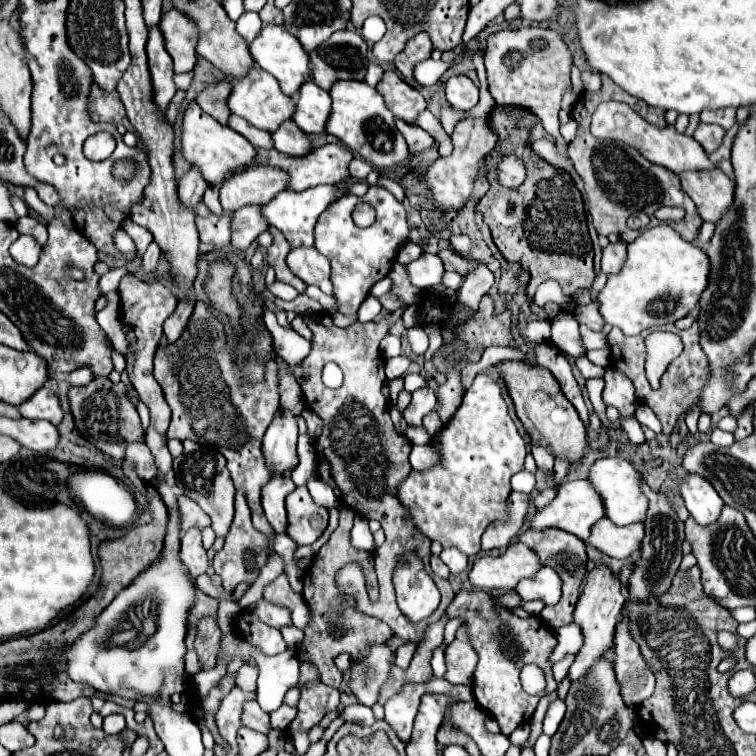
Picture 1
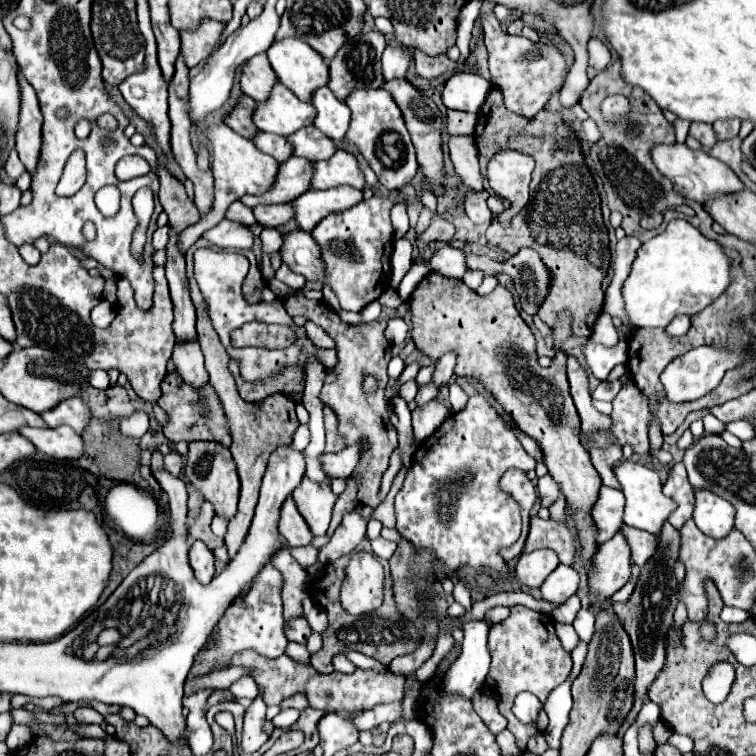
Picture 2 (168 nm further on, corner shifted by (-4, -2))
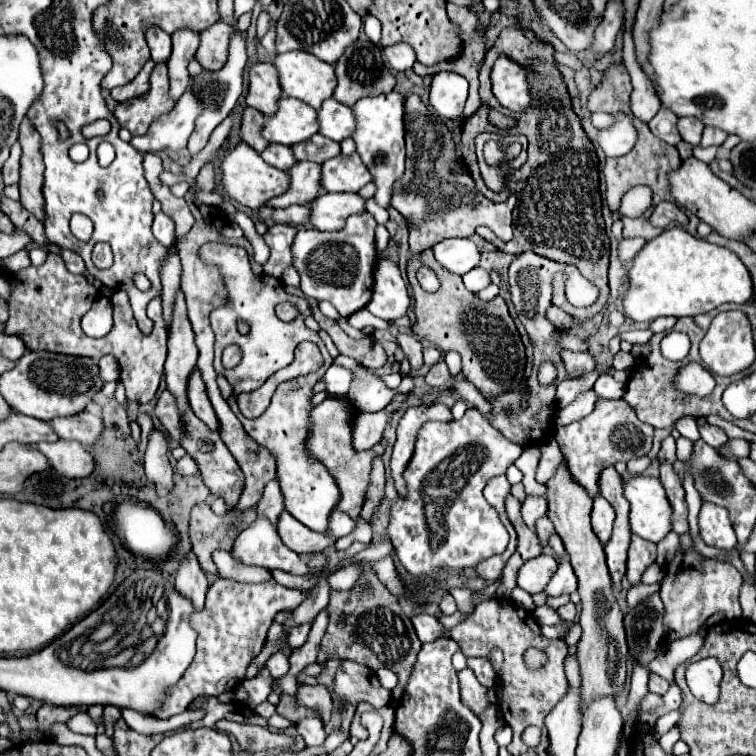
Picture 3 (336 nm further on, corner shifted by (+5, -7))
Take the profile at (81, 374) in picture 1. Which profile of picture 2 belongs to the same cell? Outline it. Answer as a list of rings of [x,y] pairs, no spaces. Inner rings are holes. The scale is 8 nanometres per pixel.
[[[94,370],[90,374],[90,384],[98,390],[106,390],[110,386],[110,380],[108,380],[108,374],[104,370]]]

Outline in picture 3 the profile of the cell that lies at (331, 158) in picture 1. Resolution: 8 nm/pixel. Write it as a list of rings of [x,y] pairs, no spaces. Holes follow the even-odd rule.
[[[357,153],[349,157],[333,157],[321,165],[321,187],[325,191],[347,191],[357,193],[363,185],[371,181],[367,167]]]

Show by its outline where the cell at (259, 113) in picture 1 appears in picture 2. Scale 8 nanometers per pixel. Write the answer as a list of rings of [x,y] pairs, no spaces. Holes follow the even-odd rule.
[[[276,82],[266,102],[260,102],[254,112],[254,124],[262,132],[278,136],[290,136],[300,128],[314,122],[316,108],[310,102],[302,102],[284,84]]]

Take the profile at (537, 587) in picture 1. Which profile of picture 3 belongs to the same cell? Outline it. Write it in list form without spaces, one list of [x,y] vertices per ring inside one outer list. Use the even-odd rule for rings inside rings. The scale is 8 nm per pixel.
[[[561,561],[559,569],[555,571],[555,575],[551,577],[551,581],[545,587],[545,595],[549,597],[559,597],[563,593],[573,593],[577,591],[577,579],[573,573],[573,567],[569,565],[569,561]]]

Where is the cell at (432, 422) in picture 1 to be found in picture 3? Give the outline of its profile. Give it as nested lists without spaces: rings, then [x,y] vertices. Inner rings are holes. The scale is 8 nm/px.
[[[447,351],[443,359],[445,359],[447,367],[449,367],[449,373],[455,377],[455,375],[461,371],[461,357],[459,357],[459,353],[455,353],[455,351]]]

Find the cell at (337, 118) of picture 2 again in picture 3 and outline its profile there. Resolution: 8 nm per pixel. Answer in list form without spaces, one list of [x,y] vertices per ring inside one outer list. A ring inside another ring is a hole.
[[[325,99],[321,109],[317,111],[319,133],[333,141],[343,141],[355,129],[355,117],[351,107],[341,105],[335,99]]]

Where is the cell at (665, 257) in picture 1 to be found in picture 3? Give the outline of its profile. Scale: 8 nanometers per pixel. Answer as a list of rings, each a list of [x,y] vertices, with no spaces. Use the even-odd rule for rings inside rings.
[[[671,227],[647,241],[633,259],[623,309],[631,321],[649,323],[657,317],[707,313],[723,303],[745,303],[751,293],[749,271],[733,251],[695,239],[681,227]]]

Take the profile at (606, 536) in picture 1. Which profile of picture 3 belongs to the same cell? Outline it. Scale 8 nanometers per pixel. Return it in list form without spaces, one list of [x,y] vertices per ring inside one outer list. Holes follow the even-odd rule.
[[[631,535],[629,559],[627,559],[627,577],[631,585],[639,583],[643,571],[655,561],[655,557],[657,557],[655,543],[649,543],[637,535]]]

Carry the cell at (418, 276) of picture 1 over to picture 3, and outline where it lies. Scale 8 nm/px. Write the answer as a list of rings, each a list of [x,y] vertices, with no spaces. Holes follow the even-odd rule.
[[[445,239],[433,247],[435,259],[451,273],[465,275],[479,263],[477,245],[469,239]]]

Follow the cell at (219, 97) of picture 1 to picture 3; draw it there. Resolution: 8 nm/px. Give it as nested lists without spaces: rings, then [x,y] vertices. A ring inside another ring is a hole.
[[[245,107],[243,121],[241,121],[241,133],[239,135],[241,135],[241,141],[251,145],[257,153],[261,153],[267,147],[267,141],[263,143],[263,137],[261,137],[261,131],[259,131],[259,127],[263,127],[263,119],[265,117],[257,109]]]

